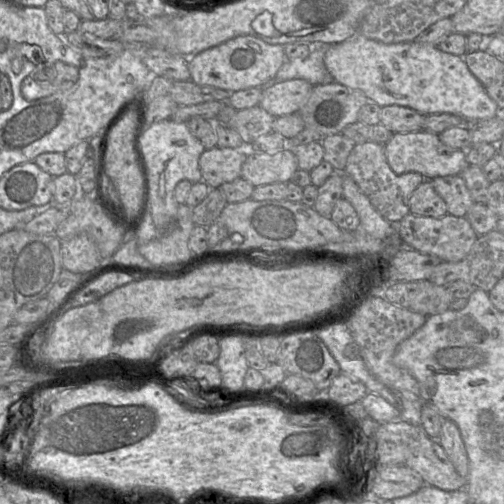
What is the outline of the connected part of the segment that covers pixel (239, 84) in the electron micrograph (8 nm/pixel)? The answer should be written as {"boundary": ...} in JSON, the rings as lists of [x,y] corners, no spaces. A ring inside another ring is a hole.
{"boundary":[[[241,35],[189,57],[188,67],[190,80],[195,84],[236,92],[269,82],[284,62],[283,45],[268,44],[257,37]]]}

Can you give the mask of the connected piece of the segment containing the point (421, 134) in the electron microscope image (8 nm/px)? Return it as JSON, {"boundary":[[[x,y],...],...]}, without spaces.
{"boundary":[[[425,130],[394,133],[384,147],[388,164],[396,174],[418,172],[431,180],[437,176],[460,174],[468,165],[466,150],[451,148],[440,141],[438,134]]]}

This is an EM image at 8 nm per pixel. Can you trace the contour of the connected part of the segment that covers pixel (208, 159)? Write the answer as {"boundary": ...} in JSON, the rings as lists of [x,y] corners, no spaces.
{"boundary":[[[216,146],[205,150],[199,159],[202,180],[210,188],[218,188],[224,183],[232,182],[241,177],[246,158],[246,148]]]}

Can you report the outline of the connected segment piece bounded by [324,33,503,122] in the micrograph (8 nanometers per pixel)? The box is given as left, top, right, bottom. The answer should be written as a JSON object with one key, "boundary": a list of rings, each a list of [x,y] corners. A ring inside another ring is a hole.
{"boundary":[[[355,36],[331,44],[324,64],[334,82],[362,91],[380,107],[399,105],[423,115],[450,113],[468,122],[490,119],[502,113],[483,85],[469,70],[464,58],[416,41],[384,43]]]}

